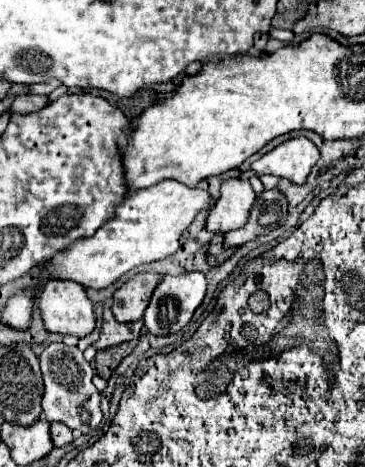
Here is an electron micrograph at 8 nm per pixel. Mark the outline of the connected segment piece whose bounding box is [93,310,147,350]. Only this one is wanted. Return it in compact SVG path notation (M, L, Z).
M105 310L103 312L103 322L101 324L101 334L99 334L99 340L93 344L95 350L105 350L109 346L115 346L115 344L123 344L123 342L129 342L133 338L139 338L143 336L147 330L141 324L121 324L113 318L111 310Z

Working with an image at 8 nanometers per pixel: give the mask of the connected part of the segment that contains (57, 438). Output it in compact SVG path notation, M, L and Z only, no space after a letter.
M53 422L51 424L51 438L53 438L53 444L57 448L63 448L63 446L67 446L67 444L73 442L73 432L65 424Z

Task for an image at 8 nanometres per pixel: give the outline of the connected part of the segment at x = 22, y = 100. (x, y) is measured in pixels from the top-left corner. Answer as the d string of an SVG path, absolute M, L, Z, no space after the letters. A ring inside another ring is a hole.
M25 94L17 96L15 102L7 108L9 114L31 114L47 106L47 96L37 96L37 94Z

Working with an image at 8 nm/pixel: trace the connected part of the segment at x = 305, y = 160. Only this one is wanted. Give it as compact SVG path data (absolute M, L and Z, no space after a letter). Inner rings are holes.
M295 136L273 148L257 162L253 162L251 170L257 176L273 174L279 178L287 178L295 184L303 184L317 160L319 160L317 146L305 136Z

